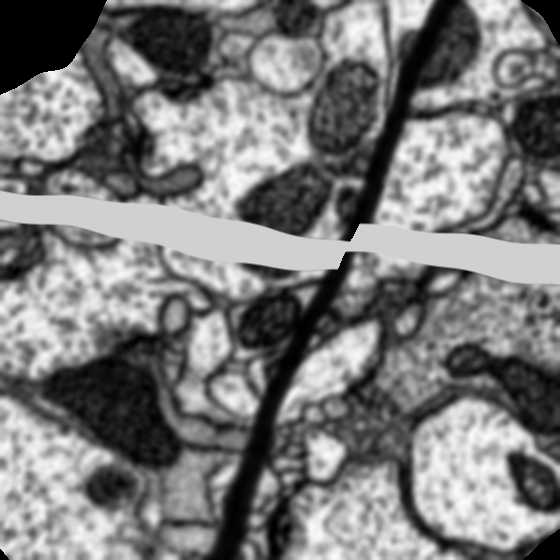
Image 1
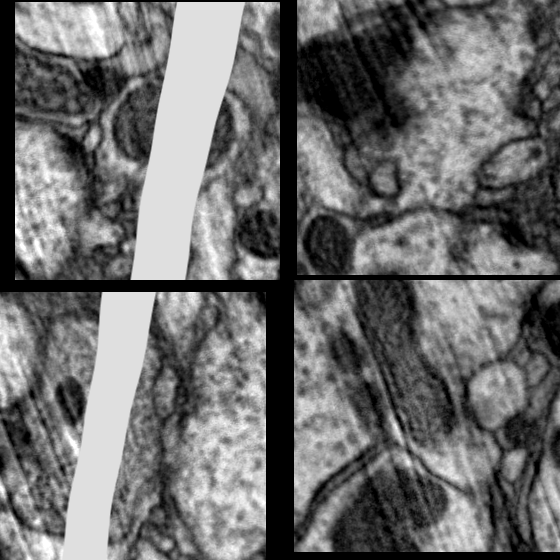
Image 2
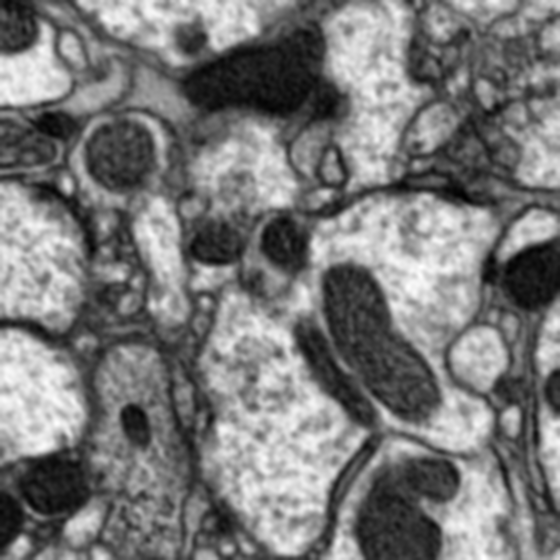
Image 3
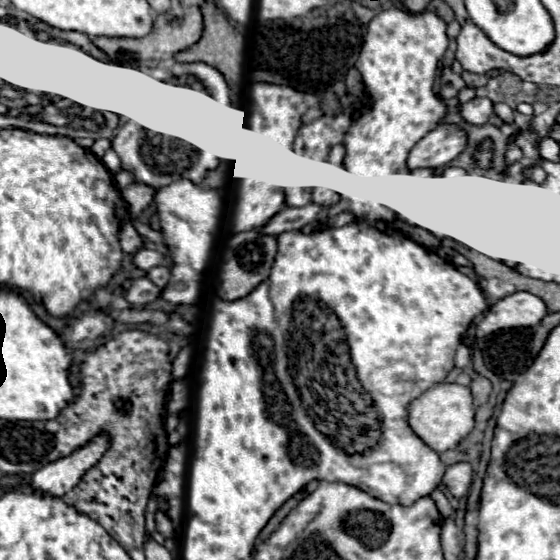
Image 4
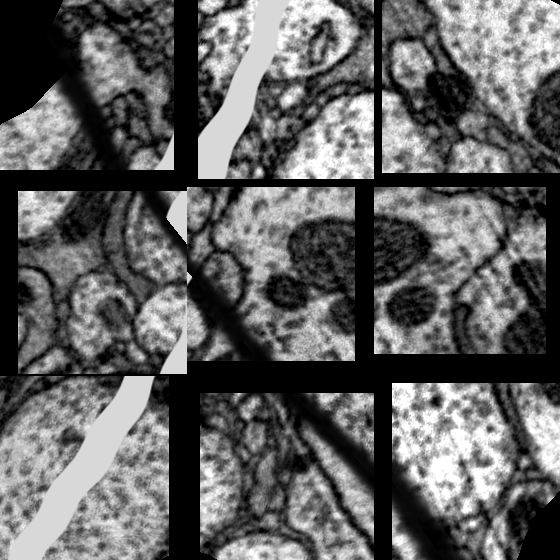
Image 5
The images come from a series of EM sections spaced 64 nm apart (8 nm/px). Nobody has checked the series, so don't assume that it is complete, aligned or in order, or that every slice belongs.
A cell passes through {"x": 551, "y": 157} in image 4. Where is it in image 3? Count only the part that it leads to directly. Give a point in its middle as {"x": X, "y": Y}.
{"x": 517, "y": 112}

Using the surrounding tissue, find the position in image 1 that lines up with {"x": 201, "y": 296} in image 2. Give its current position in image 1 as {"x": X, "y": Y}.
{"x": 310, "y": 358}

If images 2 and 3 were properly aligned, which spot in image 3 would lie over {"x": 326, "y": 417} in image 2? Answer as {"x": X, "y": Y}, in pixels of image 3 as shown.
{"x": 318, "y": 417}

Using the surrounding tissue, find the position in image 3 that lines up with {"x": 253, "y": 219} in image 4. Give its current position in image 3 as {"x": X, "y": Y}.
{"x": 275, "y": 203}

